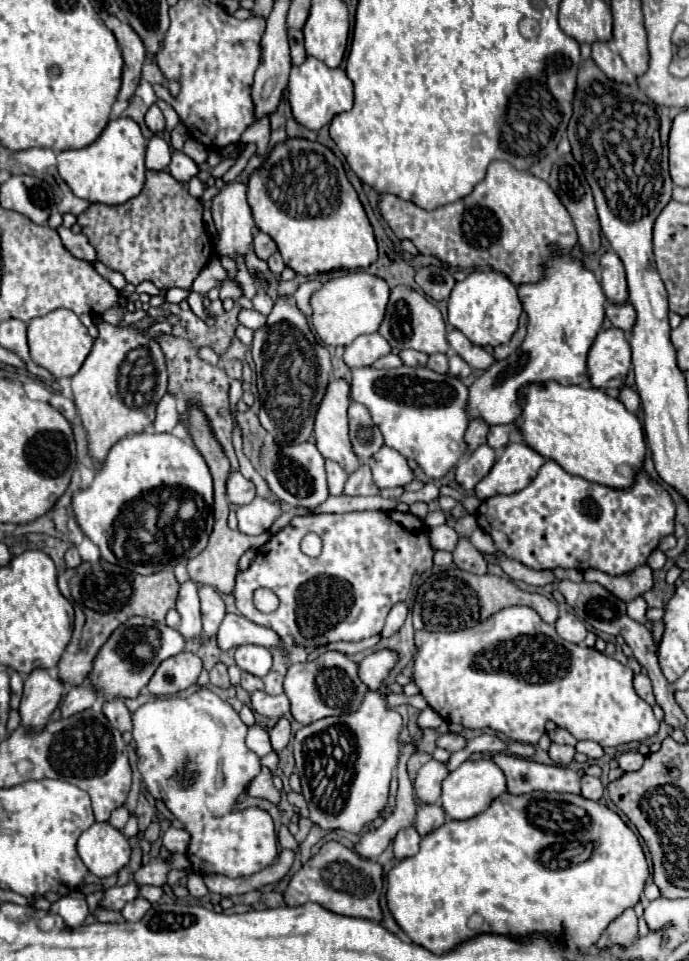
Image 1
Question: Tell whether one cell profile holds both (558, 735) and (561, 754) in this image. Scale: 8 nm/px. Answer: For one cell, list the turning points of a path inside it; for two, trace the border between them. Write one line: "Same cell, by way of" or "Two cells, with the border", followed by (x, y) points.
Two cells, with the border (552, 742), (576, 746)

